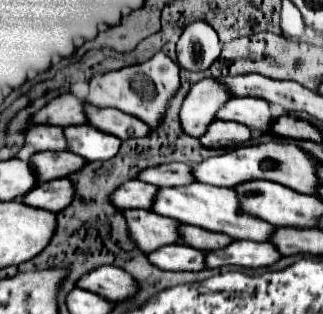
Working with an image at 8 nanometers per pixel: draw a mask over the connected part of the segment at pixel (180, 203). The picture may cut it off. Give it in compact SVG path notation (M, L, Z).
M194 182L190 186L180 186L180 188L160 188L152 210L162 216L178 218L184 224L200 226L210 232L224 232L224 234L232 236L234 240L270 242L272 234L278 230L270 222L264 222L262 218L246 214L240 208L240 198L232 188L218 188L218 186L210 186L210 184L200 184L200 182Z

